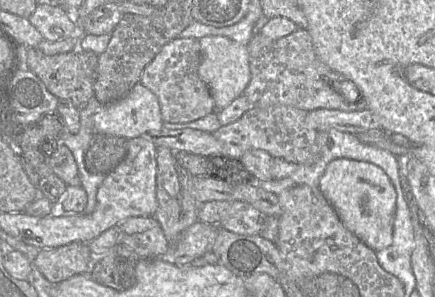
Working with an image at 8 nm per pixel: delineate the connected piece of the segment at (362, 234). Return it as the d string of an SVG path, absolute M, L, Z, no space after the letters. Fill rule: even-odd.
M335 159L321 176L319 189L346 229L369 248L380 251L392 244L396 191L382 168L366 161Z

